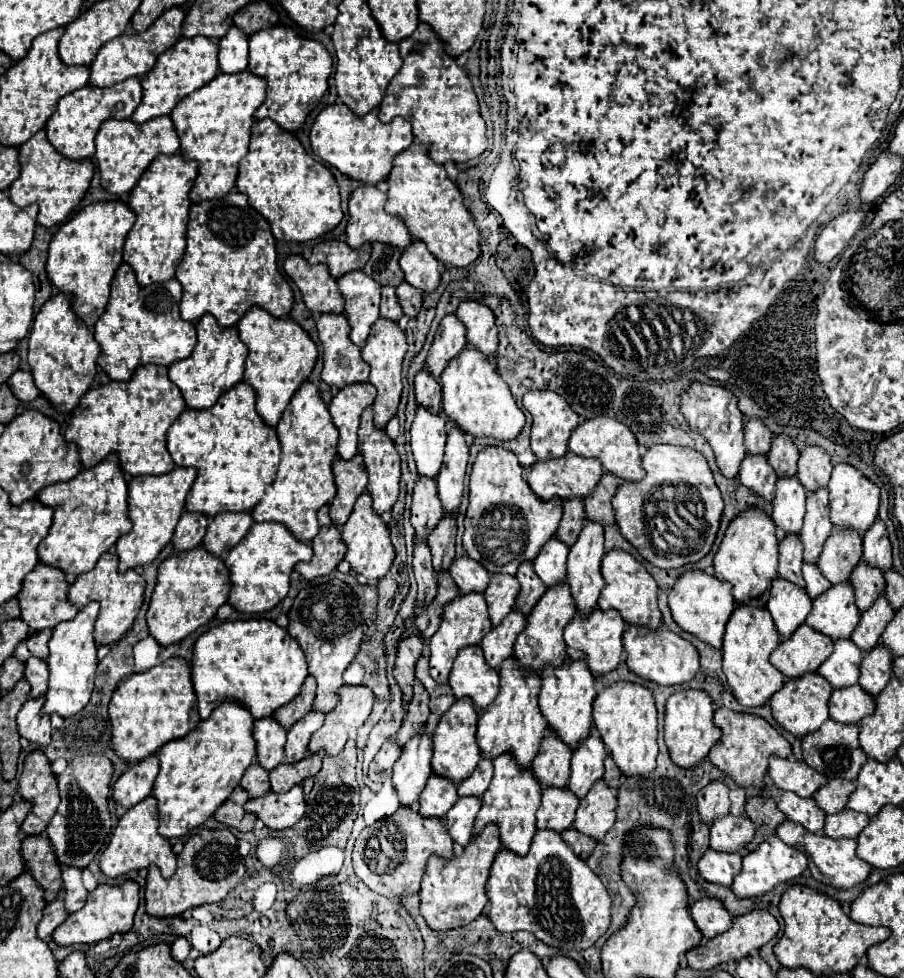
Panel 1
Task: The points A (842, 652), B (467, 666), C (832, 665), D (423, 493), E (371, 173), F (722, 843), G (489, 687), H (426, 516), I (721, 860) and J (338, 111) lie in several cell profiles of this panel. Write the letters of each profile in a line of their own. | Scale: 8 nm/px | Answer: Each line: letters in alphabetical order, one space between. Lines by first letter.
A C
B G
D H
E J
F
I

